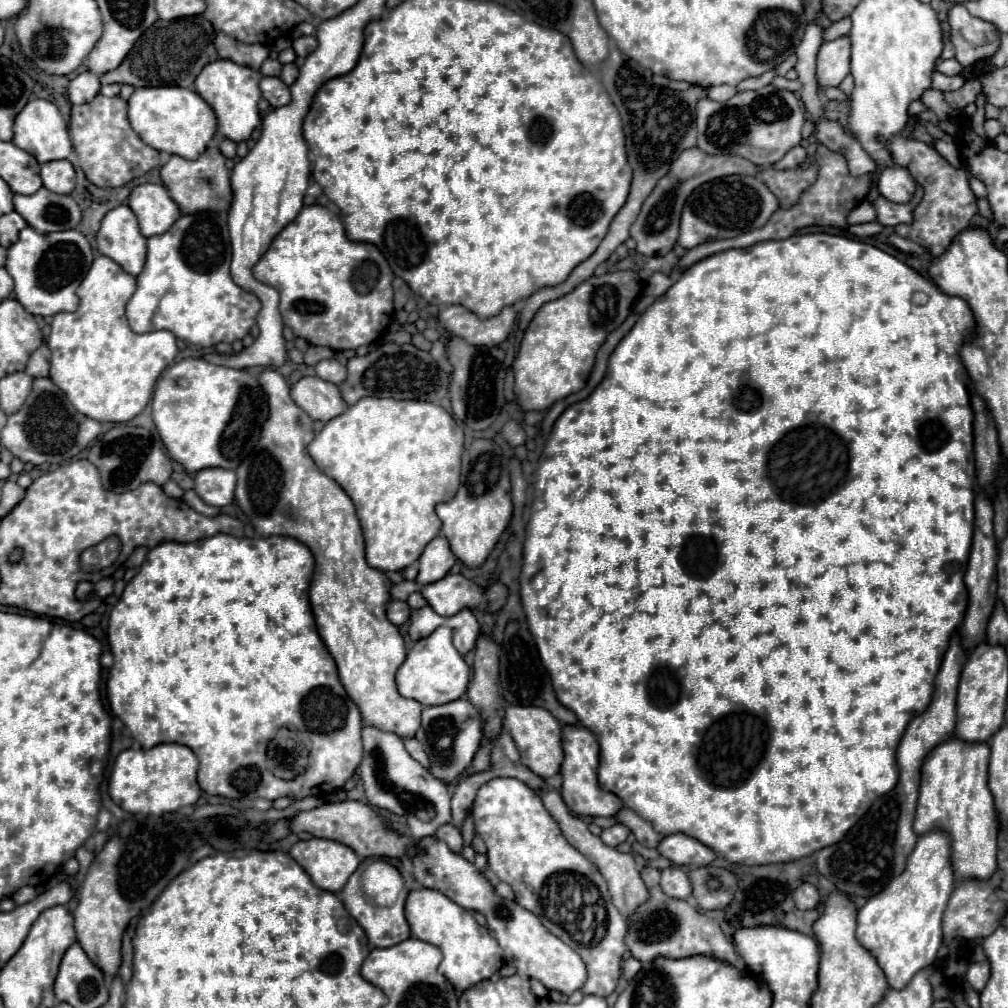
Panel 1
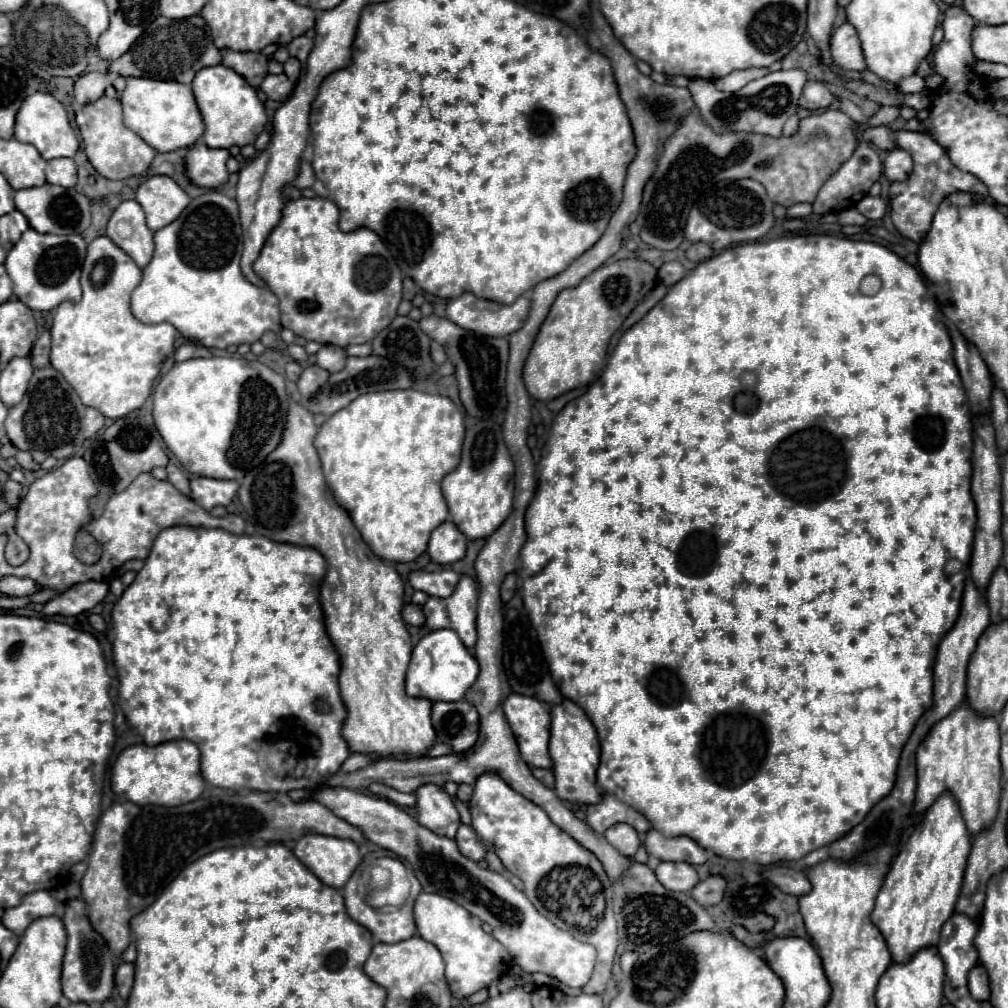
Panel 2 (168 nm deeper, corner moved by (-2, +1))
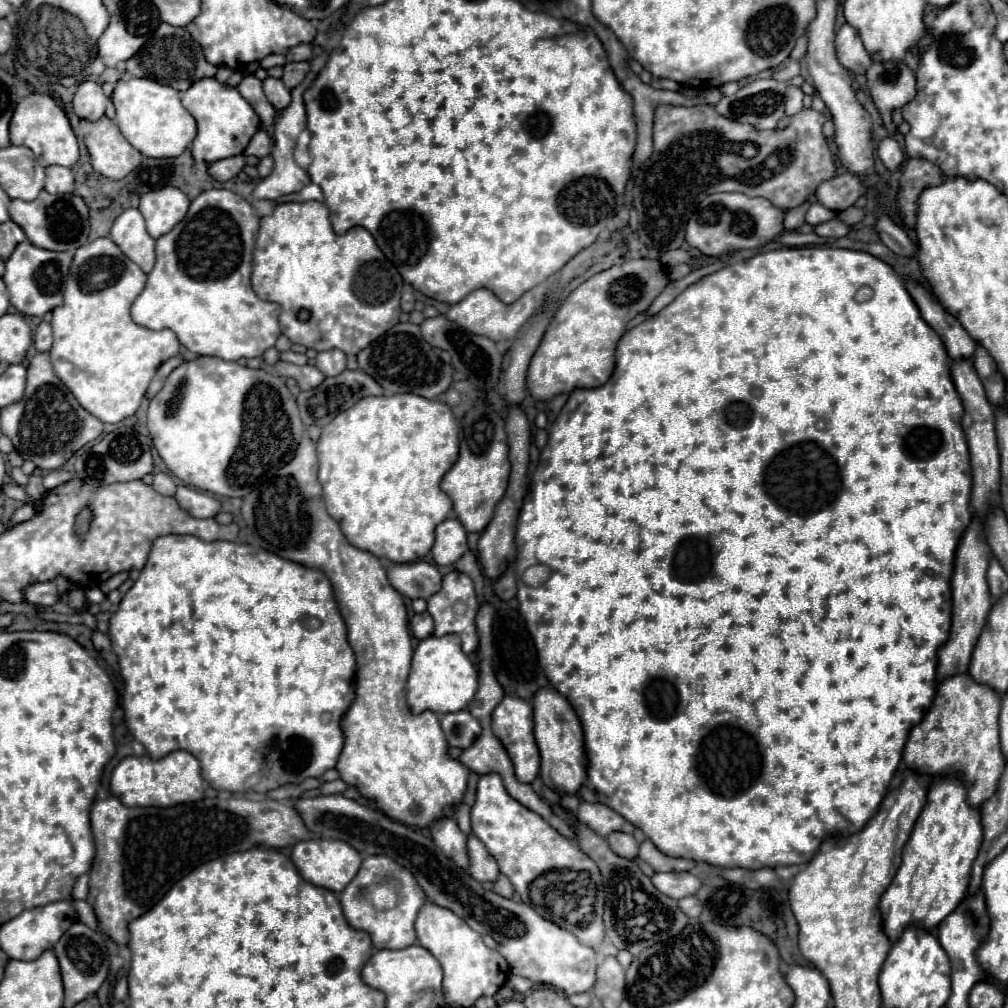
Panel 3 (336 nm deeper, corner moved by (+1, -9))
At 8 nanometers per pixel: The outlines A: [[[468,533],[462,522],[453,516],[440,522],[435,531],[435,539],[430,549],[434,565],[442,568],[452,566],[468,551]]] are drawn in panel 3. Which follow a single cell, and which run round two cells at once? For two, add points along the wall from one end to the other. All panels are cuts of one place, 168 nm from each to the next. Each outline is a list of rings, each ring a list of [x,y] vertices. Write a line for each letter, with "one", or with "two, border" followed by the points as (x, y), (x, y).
A: one

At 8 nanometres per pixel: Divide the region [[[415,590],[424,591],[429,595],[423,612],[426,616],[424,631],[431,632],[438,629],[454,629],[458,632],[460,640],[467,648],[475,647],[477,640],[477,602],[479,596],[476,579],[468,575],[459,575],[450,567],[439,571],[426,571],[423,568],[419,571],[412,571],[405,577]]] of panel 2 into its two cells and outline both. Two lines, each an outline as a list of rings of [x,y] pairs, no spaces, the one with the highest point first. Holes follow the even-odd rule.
[[[450,567],[439,571],[412,571],[405,577],[415,590],[424,591],[429,596],[446,598],[452,595],[461,575],[455,573]]]
[[[461,575],[456,588],[452,595],[446,598],[429,596],[423,605],[423,612],[426,616],[424,631],[431,632],[438,629],[454,629],[458,632],[460,640],[466,645],[467,648],[472,649],[475,647],[477,640],[477,602],[479,590],[476,579],[468,575]]]

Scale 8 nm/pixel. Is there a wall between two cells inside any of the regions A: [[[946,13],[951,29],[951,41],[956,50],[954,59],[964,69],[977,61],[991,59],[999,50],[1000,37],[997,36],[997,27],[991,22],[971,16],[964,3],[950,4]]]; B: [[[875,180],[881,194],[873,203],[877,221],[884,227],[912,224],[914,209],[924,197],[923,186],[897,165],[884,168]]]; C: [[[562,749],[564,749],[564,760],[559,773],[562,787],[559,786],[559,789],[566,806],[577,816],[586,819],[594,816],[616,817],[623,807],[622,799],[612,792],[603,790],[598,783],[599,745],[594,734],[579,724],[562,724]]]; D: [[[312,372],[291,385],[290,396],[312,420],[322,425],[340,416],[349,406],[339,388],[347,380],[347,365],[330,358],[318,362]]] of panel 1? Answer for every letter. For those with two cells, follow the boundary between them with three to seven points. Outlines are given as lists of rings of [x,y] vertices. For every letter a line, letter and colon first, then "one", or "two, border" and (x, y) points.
A: one
B: two, border (917, 184), (913, 195), (906, 203), (895, 203), (881, 195)
C: one
D: two, border (312, 373), (325, 381), (331, 381), (339, 386)

